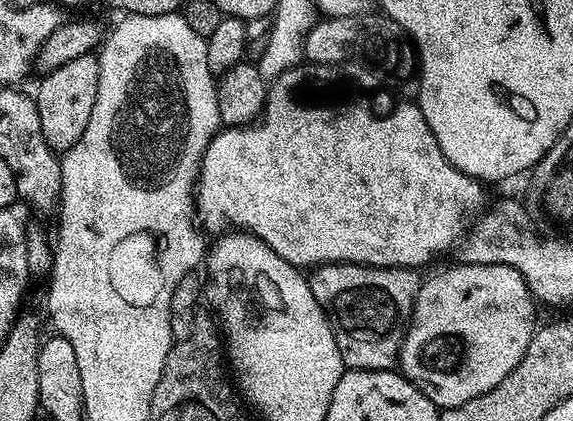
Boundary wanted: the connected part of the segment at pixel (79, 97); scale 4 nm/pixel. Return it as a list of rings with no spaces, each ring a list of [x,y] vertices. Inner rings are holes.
[[[97,54],[79,56],[79,60],[67,60],[59,68],[48,71],[37,86],[35,97],[39,108],[39,124],[43,124],[43,136],[55,152],[70,150],[83,136],[87,120],[91,120],[91,108],[95,108],[95,95],[99,92],[99,64]]]

